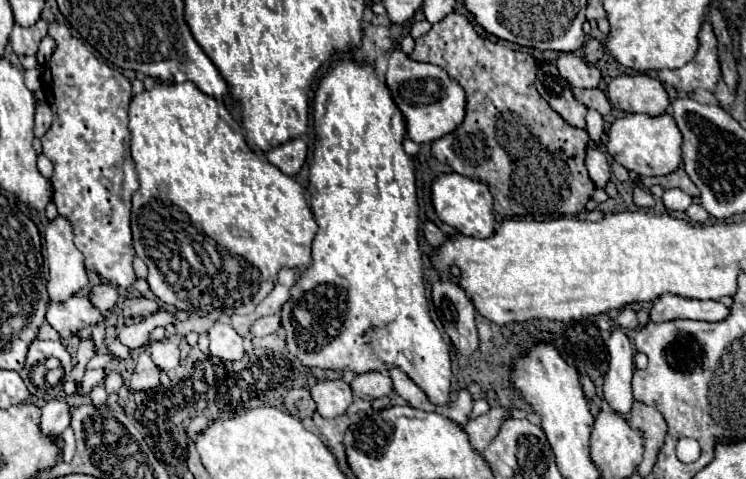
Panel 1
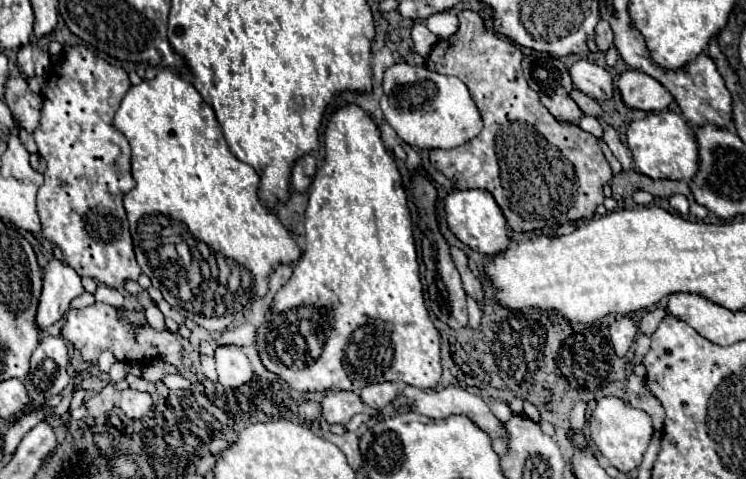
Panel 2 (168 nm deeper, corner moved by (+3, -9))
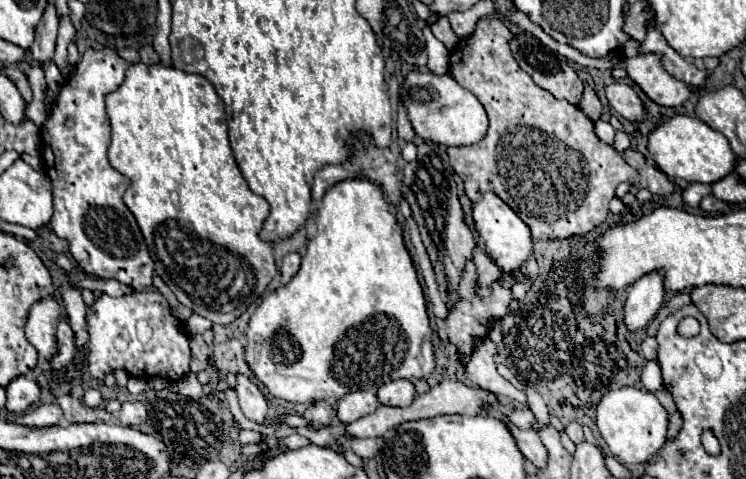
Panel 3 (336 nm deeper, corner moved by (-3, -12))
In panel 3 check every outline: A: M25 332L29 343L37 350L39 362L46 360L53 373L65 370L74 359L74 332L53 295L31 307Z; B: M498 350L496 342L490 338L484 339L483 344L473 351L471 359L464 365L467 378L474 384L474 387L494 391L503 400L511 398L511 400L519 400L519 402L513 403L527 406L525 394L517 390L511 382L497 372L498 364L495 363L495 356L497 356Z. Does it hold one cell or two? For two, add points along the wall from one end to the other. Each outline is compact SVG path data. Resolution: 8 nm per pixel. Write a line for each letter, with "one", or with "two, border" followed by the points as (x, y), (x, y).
A: two, border (64, 315), (56, 324), (55, 353), (47, 362)
B: one

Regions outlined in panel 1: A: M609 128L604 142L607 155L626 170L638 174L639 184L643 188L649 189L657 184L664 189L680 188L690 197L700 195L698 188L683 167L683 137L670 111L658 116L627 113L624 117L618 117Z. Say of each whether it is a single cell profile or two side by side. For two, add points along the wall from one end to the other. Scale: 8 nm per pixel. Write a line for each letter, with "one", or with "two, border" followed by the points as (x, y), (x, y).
A: two, border (682, 167), (659, 176), (641, 175), (639, 177)

